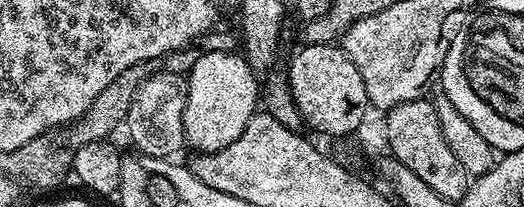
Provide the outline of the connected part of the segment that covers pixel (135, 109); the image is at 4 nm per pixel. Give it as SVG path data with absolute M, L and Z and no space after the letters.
M156 72L151 74L135 90L135 96L131 98L131 110L125 115L125 124L129 128L129 136L133 139L133 144L138 148L142 157L159 156L162 158L176 157L176 152L180 148L186 147L185 131L183 130L183 110L187 106L187 94L189 93L189 82L185 76L171 74L170 72Z

